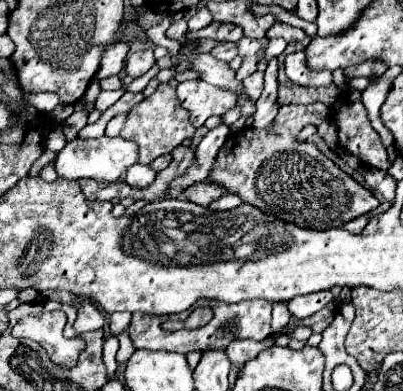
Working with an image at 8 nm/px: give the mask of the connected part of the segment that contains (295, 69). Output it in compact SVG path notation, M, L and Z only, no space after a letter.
M297 51L291 53L285 59L285 73L291 77L293 83L297 85L305 85L305 87L325 87L333 81L331 71L329 69L321 69L321 71L313 71L305 65L305 51Z

